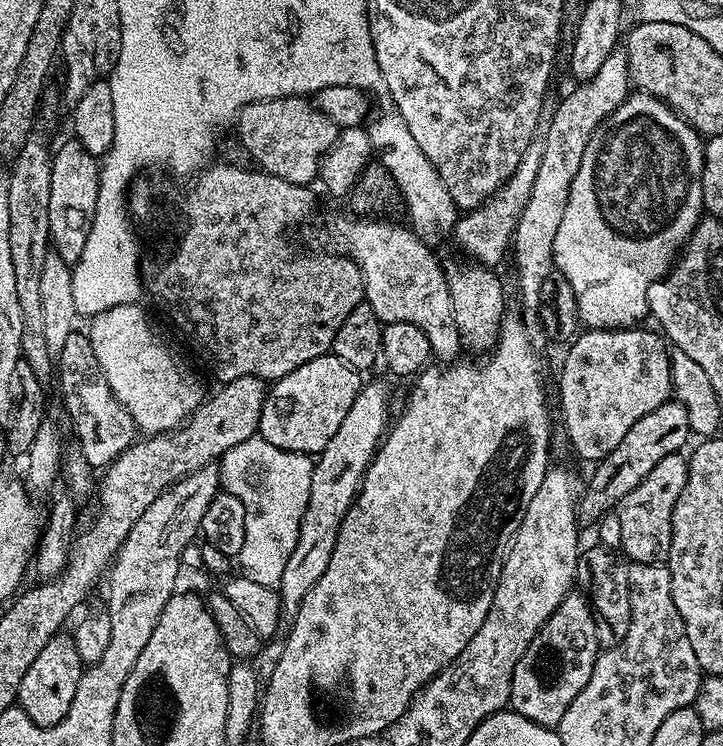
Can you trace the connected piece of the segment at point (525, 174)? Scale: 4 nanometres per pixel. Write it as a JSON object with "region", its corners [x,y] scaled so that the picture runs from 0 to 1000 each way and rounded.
{"region":[[[739,185],[733,196],[722,206],[711,233],[685,257],[671,273],[663,273],[660,279],[643,283],[632,294],[628,307],[628,318],[636,326],[636,332],[657,353],[671,357],[686,357],[692,347],[698,347],[708,326],[708,316],[714,312],[714,299],[733,265],[733,249],[739,249],[739,239],[744,239],[744,223],[750,218],[750,201],[752,189]]]}

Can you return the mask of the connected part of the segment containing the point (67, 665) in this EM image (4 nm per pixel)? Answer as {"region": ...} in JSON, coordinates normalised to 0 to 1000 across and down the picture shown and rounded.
{"region":[[[93,846],[79,847],[58,866],[53,882],[47,882],[41,898],[30,908],[30,920],[22,932],[25,946],[51,976],[73,976],[97,957],[97,941],[102,941],[102,930],[108,930],[108,914],[118,894],[108,882],[108,866]]]}

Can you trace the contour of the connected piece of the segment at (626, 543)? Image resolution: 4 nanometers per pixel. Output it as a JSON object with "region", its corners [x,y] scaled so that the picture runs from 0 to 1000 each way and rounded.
{"region":[[[941,606],[921,609],[921,614],[916,614],[916,619],[910,619],[910,625],[905,625],[905,630],[899,630],[899,635],[893,635],[893,641],[888,641],[871,662],[866,662],[866,668],[860,668],[851,688],[860,705],[858,735],[870,752],[882,756],[916,756],[923,752],[932,678],[938,673],[938,662],[943,662],[943,651],[949,651],[950,639],[950,615]]]}

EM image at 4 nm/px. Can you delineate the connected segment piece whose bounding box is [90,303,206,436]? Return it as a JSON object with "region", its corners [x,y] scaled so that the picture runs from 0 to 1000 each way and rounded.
{"region":[[[192,406],[158,410],[126,425],[124,434],[138,440],[136,476],[152,523],[163,534],[163,539],[174,544],[189,575],[206,584],[216,584],[220,579],[237,579],[238,575],[248,574],[266,556],[267,550],[282,540],[285,524],[282,525],[282,515],[277,511],[275,501],[232,462],[231,453],[216,441],[213,430],[205,429],[203,421],[194,412]]]}

